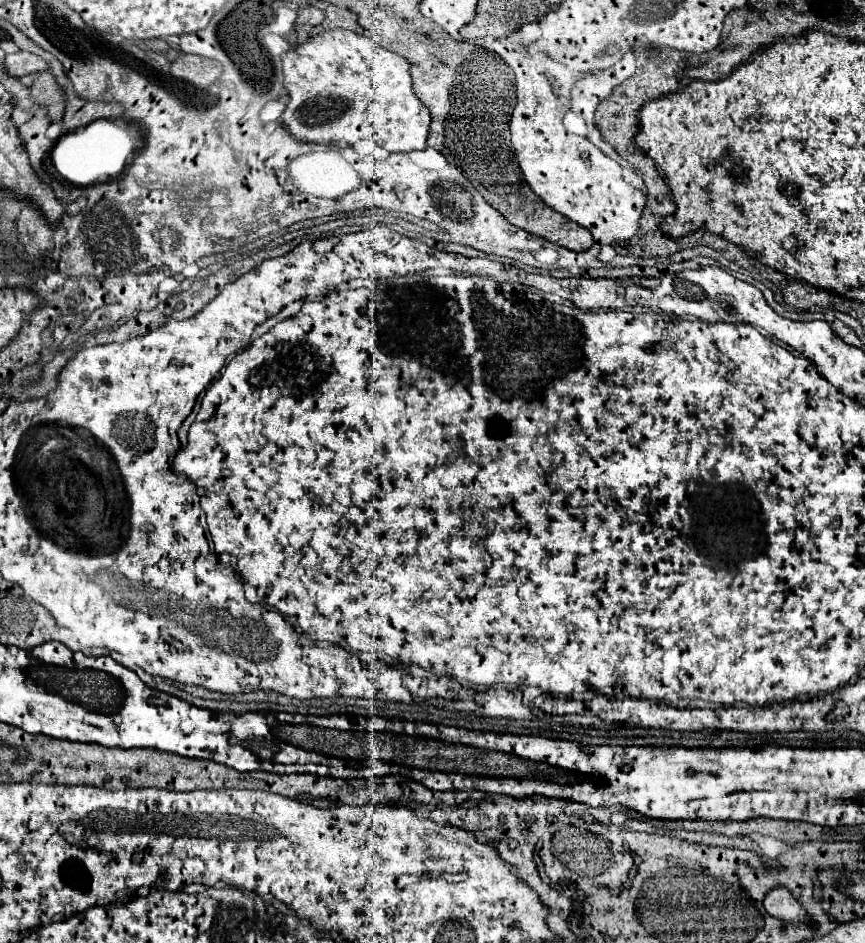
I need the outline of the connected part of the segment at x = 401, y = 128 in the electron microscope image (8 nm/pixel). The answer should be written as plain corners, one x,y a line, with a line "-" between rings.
328,30
312,36
308,42
282,54
284,64
284,88
288,90
288,106
284,110
282,122
290,134
304,142
332,144
346,140
356,144
358,140
370,140
388,152
412,152
426,148
426,136
430,126
428,108
416,98
412,90
410,62
378,46
366,34
356,34
352,30

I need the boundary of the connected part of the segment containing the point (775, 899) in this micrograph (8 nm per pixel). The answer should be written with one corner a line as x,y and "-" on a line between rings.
776,886
772,890
768,890
766,898
764,898
764,908
768,914
782,918
782,920
802,920
804,908
796,902
796,898
790,894
788,888

